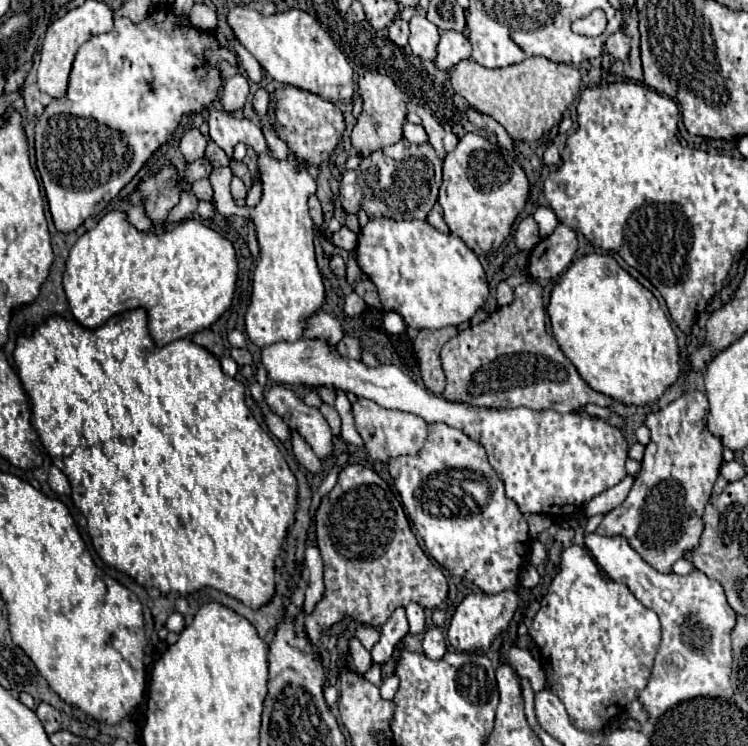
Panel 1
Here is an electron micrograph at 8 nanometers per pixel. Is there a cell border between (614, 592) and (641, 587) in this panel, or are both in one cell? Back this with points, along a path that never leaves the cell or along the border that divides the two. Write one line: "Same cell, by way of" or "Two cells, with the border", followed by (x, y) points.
Two cells, with the border (586, 546), (589, 554), (596, 560), (603, 574), (606, 574), (616, 583), (626, 585), (640, 603), (656, 612), (661, 623), (661, 638)

